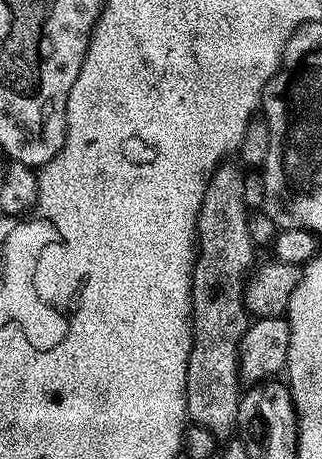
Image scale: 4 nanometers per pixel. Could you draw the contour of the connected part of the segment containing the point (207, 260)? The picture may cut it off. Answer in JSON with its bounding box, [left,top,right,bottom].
[187,164,257,439]

